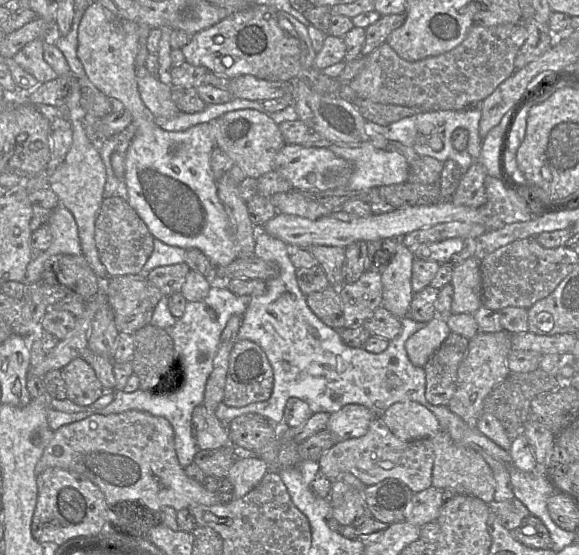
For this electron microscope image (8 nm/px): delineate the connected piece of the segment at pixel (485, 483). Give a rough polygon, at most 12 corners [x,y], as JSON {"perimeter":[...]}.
{"perimeter":[[439,430],[432,486],[494,502],[493,471]]}

